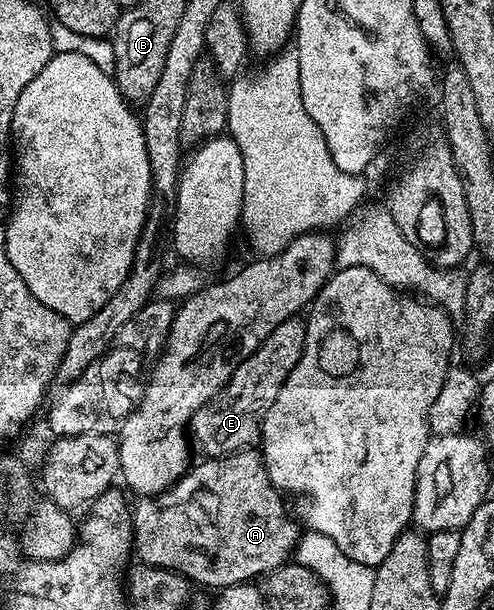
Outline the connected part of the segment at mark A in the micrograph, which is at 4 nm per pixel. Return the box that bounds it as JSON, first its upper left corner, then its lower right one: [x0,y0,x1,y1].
[134,448,302,588]

